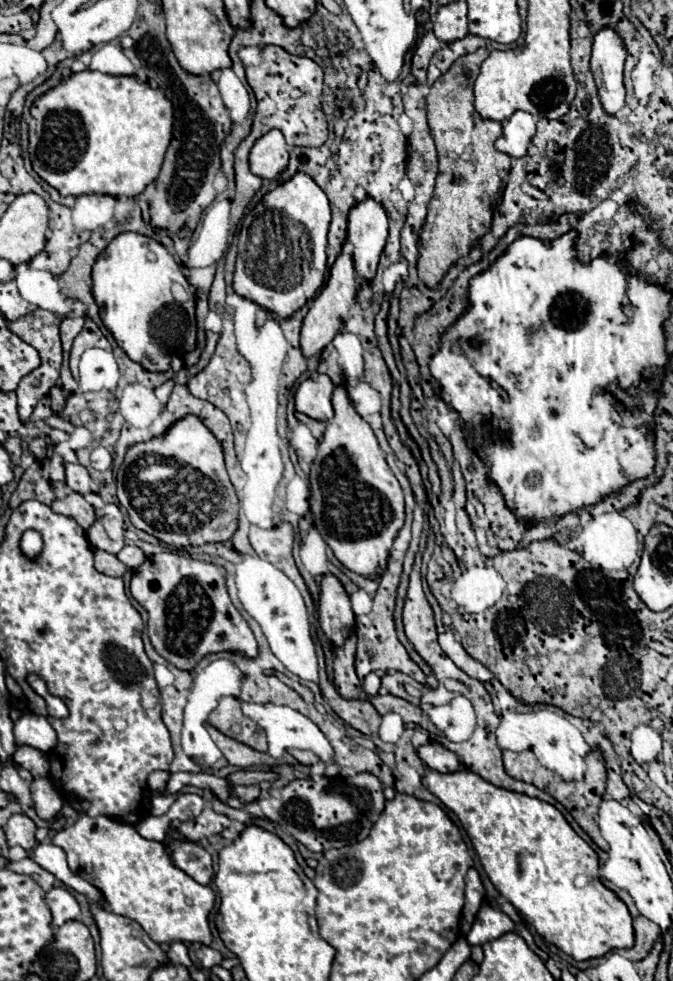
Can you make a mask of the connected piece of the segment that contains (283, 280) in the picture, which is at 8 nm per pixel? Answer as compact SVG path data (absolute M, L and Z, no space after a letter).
M298 172L268 192L242 220L234 292L260 304L260 308L268 308L268 312L276 312L278 318L292 316L324 284L328 226L328 198L308 174Z

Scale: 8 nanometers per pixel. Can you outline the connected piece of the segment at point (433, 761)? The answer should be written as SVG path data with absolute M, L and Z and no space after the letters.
M434 742L434 744L426 744L418 748L418 756L422 758L422 762L438 772L456 772L460 770L460 760L454 752L450 752L448 748L444 748L442 744Z

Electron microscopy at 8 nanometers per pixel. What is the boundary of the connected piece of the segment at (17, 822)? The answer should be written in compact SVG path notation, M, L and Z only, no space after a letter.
M26 814L10 816L10 820L4 826L4 832L6 832L6 838L8 838L10 846L18 844L28 852L36 846L36 838L34 838L36 824Z

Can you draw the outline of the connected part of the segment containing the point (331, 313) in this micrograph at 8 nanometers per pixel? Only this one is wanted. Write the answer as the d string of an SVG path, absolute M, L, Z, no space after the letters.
M340 254L338 260L334 262L332 270L330 270L330 278L326 282L326 286L322 288L322 292L314 298L306 318L304 318L304 324L302 324L302 332L300 332L300 348L302 348L302 354L304 358L312 358L316 354L320 354L332 340L334 336L338 334L340 326L344 324L346 316L348 316L348 310L350 306L354 304L356 300L356 270L354 270L354 264L352 264L352 258L350 256L344 256Z

